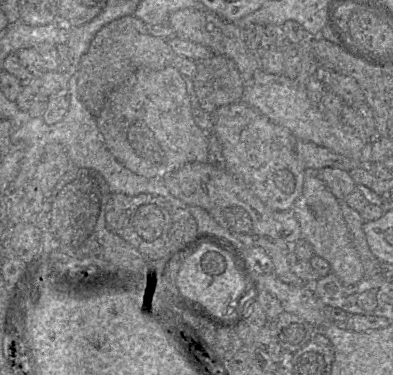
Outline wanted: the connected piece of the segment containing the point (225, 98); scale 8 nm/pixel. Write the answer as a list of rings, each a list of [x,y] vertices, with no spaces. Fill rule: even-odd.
[[[213,54],[198,62],[193,87],[200,108],[213,114],[221,106],[241,101],[244,81],[233,60]]]

